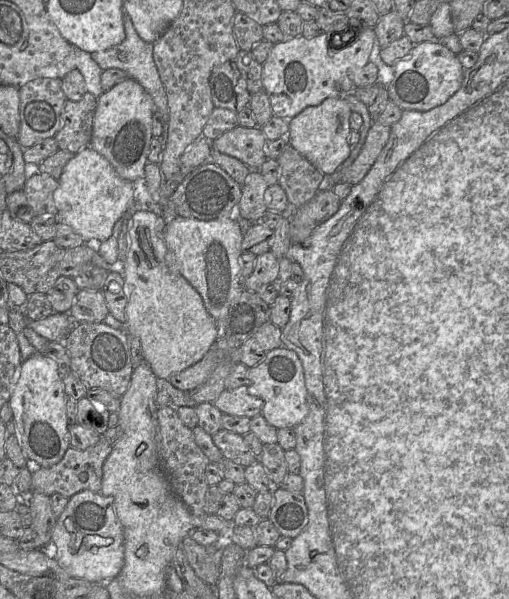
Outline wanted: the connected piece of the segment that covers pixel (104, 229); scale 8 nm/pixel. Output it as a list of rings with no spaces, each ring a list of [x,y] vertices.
[[[90,146],[74,154],[65,165],[59,177],[58,187],[54,192],[58,222],[69,225],[85,242],[103,242],[113,232],[115,223],[131,208],[134,203],[134,183],[120,177],[109,161]]]

